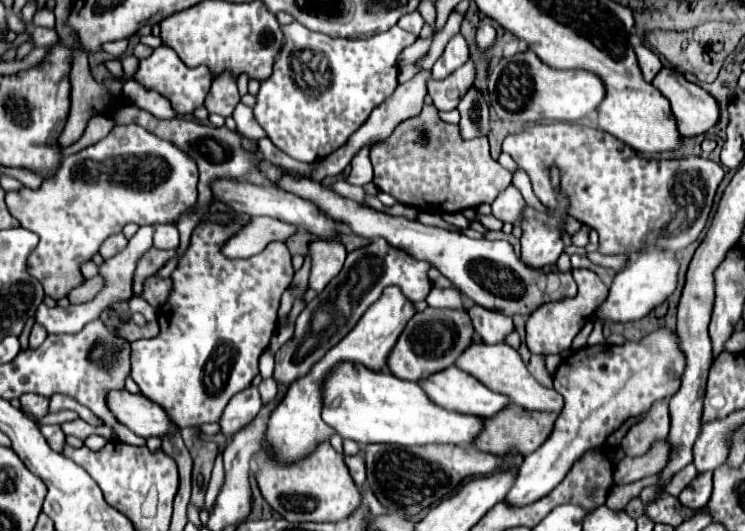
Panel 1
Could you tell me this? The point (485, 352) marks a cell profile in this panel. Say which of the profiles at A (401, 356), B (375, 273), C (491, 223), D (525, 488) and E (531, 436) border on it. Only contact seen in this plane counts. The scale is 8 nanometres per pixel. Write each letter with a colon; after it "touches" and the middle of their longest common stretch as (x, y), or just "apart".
A: touches (462, 352)
B: apart
C: apart
D: touches (562, 398)
E: touches (532, 410)

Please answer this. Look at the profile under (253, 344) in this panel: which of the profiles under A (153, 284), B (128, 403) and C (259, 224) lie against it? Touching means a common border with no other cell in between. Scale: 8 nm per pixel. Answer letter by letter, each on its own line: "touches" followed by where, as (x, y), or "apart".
A: touches (170, 288)
B: touches (160, 407)
C: touches (251, 255)

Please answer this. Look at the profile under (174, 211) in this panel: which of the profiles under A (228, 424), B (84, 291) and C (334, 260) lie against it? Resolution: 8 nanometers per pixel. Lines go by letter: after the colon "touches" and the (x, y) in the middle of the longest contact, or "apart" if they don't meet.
A: apart
B: touches (75, 287)
C: apart

